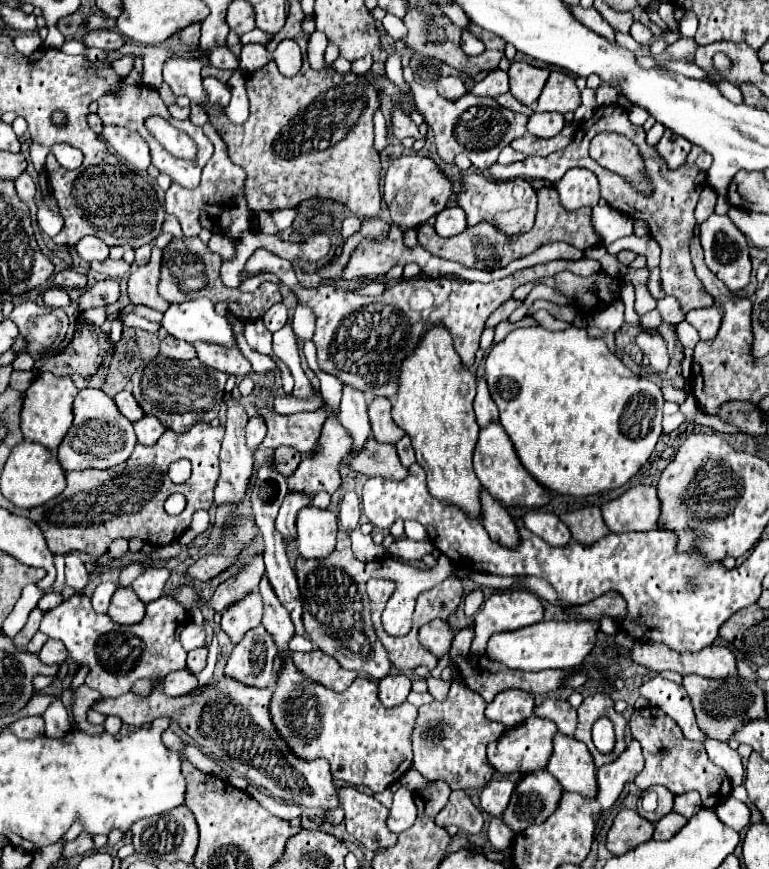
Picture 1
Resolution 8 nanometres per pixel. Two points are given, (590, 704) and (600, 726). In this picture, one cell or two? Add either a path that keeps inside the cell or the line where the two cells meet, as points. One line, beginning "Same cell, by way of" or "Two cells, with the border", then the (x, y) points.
Two cells, with the border (613, 751), (616, 745), (616, 729), (614, 728), (614, 723), (609, 718), (603, 717), (602, 719), (599, 719), (592, 728)

